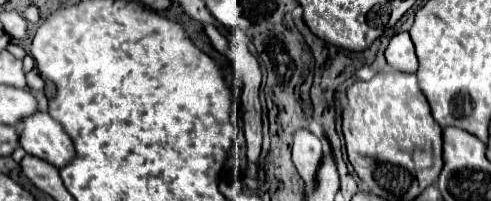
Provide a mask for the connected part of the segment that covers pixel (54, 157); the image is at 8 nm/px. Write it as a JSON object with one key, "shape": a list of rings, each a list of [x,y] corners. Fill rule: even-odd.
{"shape":[[[38,112],[24,120],[24,128],[20,134],[20,146],[28,154],[50,162],[58,170],[70,164],[70,160],[76,154],[70,136],[46,112]]]}

